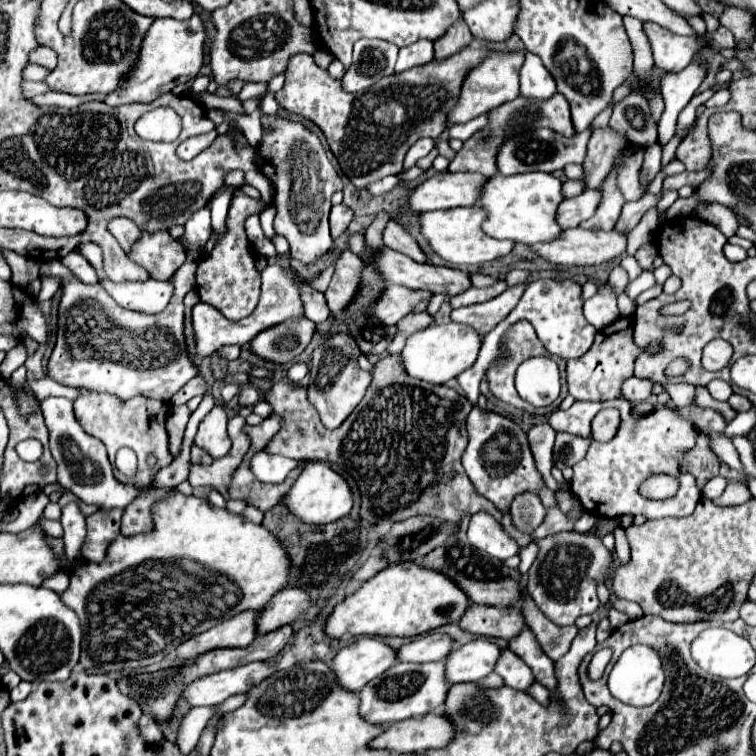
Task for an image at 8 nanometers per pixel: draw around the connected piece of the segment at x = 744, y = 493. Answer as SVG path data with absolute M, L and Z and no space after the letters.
M728 482L724 494L712 502L716 506L738 506L738 504L744 504L746 500L750 500L748 486L744 482Z

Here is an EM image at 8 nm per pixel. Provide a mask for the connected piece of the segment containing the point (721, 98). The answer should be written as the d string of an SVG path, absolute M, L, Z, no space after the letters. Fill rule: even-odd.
M720 88L708 102L704 102L704 106L706 108L714 108L714 106L724 106L726 102L730 100L730 92L728 92L728 88Z

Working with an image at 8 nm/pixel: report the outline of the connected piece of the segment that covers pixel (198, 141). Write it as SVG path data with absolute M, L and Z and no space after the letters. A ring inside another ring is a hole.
M214 128L212 132L208 132L208 134L192 136L192 138L184 140L184 142L178 146L176 153L180 159L189 161L200 154L204 148L208 148L208 146L214 142L214 138L216 138L216 136L218 136L216 128Z

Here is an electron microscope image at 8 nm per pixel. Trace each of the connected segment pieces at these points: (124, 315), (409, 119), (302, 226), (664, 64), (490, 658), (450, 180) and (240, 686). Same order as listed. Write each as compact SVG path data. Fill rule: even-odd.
M188 254L184 266L180 266L172 278L174 296L164 312L156 316L144 316L134 310L126 310L118 306L100 284L86 286L82 284L60 260L46 260L40 264L40 276L58 276L62 280L62 294L58 306L58 338L56 346L48 360L48 376L64 386L78 386L94 392L114 394L120 400L128 400L134 396L148 396L160 402L170 402L170 398L198 374L196 366L190 362L186 344L184 344L184 296L194 290L198 254Z
M466 46L452 58L444 58L444 60L434 58L432 62L428 62L424 66L414 66L412 70L394 72L388 78L382 78L380 82L376 82L376 86L370 86L368 90L364 90L360 94L348 94L342 88L342 80L330 78L330 74L326 70L316 66L316 62L310 54L294 54L288 60L288 70L284 72L286 84L282 90L278 90L274 94L274 98L280 108L314 122L324 132L326 142L328 142L332 154L336 156L342 172L350 178L350 182L356 188L364 190L368 182L380 180L388 174L400 174L404 156L416 140L420 140L424 136L434 138L434 140L440 138L440 134L446 130L446 114L452 110L452 106L456 104L456 98L460 96L460 86L462 86L466 72L472 66L476 66L476 62L480 62L480 58L484 58L486 54L488 54L488 50L478 50L478 48Z
M262 116L262 124L270 126L272 130L264 132L256 162L260 172L264 172L276 188L274 206L278 208L278 214L274 218L274 230L290 242L290 254L296 260L302 264L312 264L332 248L328 230L328 212L332 206L330 198L334 192L342 190L342 180L328 162L320 140L300 122L280 116Z
M644 22L642 28L648 36L655 65L666 72L684 70L690 64L696 50L704 46L704 42L700 42L698 38L678 36L656 22Z
M476 638L448 654L444 660L448 684L478 682L494 670L500 648L488 638Z
M440 172L424 178L408 192L408 210L422 214L430 210L448 210L458 206L474 206L486 178L470 172Z
M252 662L238 668L220 670L216 674L194 680L182 690L182 698L190 706L216 706L228 696L248 692L252 686L268 678L276 666L268 662Z

